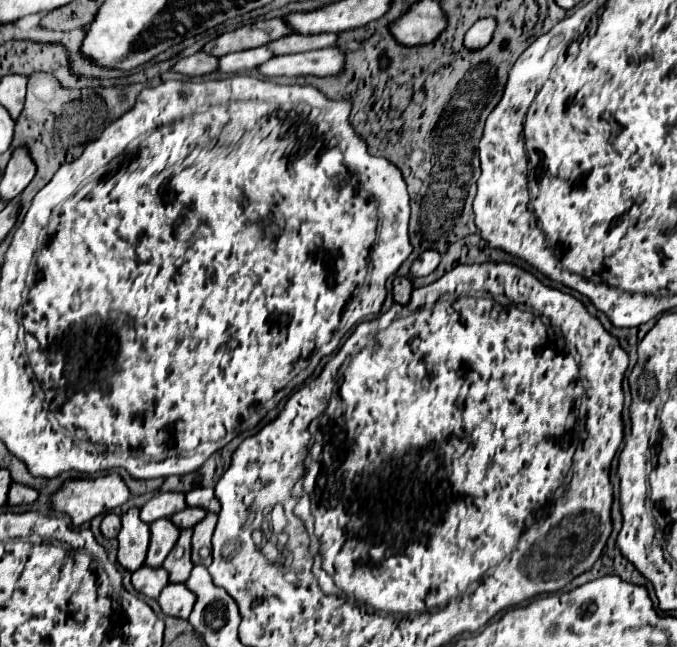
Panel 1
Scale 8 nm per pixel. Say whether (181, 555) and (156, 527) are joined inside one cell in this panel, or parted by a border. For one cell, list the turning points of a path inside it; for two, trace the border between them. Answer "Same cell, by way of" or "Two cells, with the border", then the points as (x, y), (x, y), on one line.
Two cells, with the border (162, 567), (165, 558), (167, 558), (167, 556), (172, 552), (172, 549), (175, 547), (175, 544), (179, 539), (180, 529)

